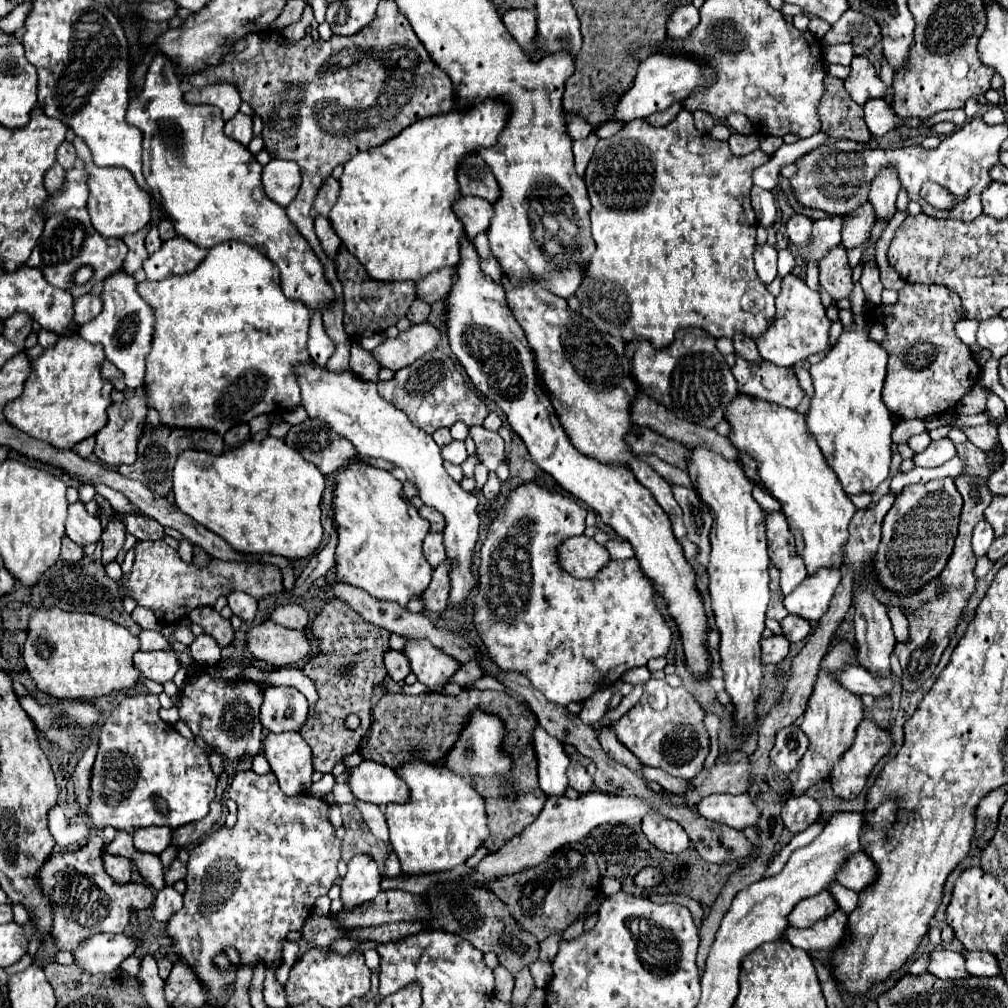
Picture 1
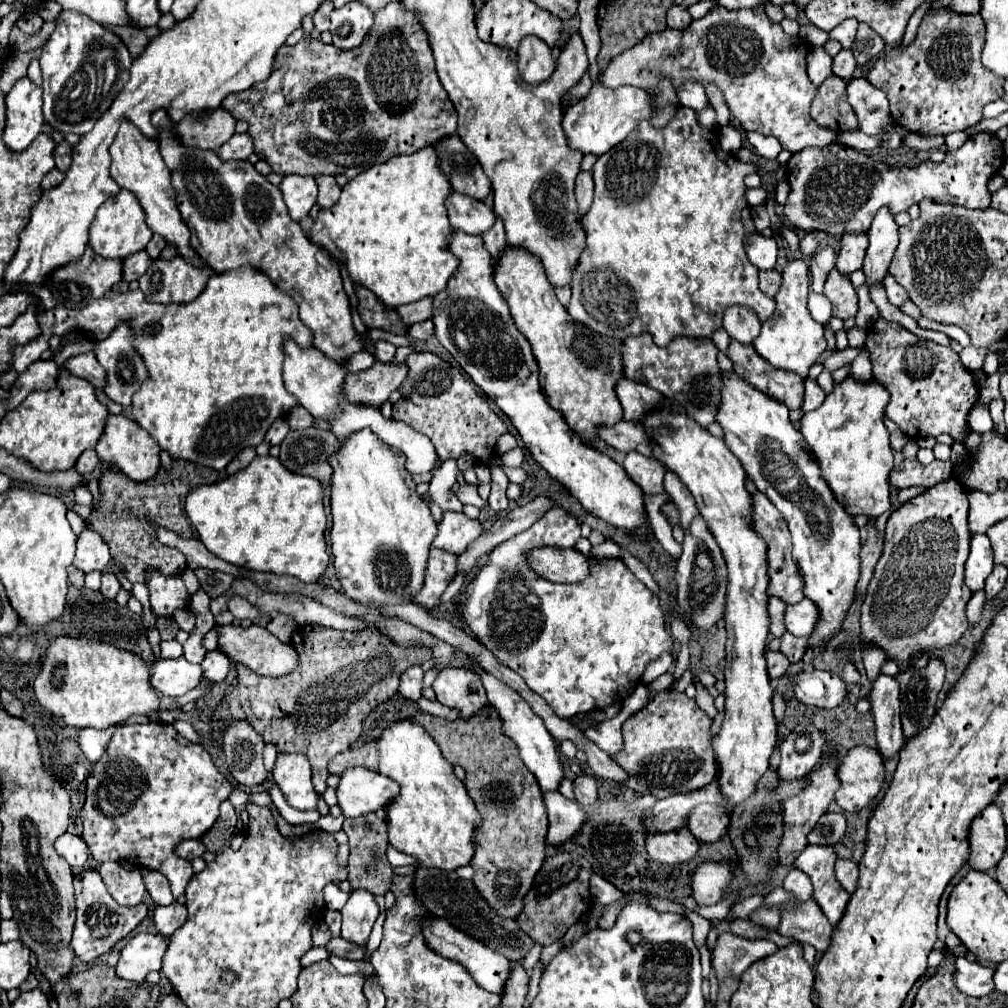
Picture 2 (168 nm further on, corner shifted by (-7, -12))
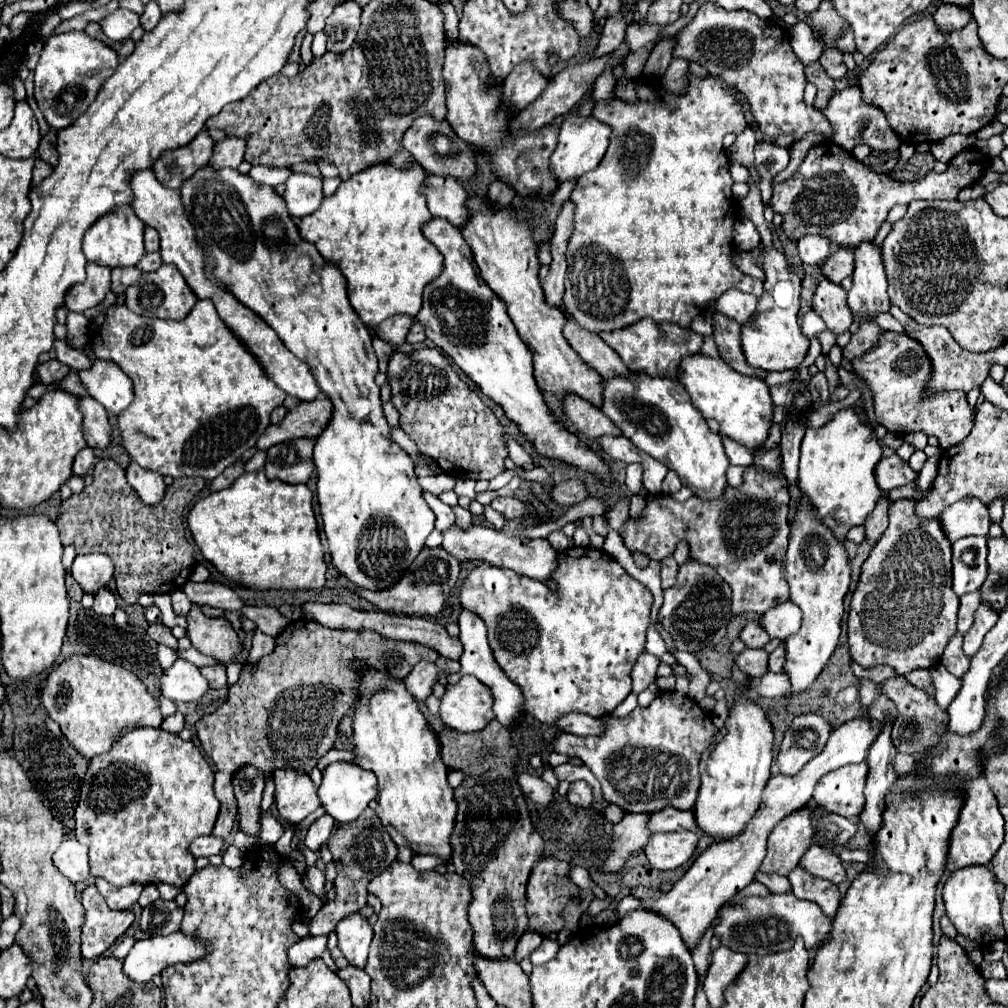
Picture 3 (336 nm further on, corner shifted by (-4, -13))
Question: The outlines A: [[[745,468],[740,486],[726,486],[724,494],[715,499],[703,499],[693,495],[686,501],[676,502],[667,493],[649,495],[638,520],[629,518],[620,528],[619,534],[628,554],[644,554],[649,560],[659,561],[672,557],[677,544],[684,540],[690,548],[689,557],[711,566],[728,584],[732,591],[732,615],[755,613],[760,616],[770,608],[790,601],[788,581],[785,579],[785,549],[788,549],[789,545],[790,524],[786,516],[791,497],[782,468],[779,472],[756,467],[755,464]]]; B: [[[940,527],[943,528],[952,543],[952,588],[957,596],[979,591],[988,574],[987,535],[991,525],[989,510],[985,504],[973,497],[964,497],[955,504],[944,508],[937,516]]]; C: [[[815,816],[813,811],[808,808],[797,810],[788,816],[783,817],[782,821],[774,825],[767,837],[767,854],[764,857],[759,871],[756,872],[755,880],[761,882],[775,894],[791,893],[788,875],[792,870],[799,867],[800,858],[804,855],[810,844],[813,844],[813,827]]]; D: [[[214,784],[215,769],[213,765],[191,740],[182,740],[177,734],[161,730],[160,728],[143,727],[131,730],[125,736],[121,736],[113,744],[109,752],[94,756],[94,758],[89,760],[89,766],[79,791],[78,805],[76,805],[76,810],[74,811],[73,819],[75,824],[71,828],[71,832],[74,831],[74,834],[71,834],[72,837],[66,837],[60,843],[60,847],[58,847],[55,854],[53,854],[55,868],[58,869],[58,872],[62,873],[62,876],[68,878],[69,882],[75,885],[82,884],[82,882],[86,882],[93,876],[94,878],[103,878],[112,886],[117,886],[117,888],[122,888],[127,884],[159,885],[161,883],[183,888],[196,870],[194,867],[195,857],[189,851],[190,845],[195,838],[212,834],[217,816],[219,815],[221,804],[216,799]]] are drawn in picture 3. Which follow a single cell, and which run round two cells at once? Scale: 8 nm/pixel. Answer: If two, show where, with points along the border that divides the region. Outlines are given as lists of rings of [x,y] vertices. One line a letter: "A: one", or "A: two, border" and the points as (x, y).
A: one
B: two, border (986, 536), (965, 536), (956, 539), (952, 543)
C: two, border (759, 871), (779, 873), (787, 877)
D: two, border (71, 837), (80, 841), (88, 848), (88, 871), (91, 875)

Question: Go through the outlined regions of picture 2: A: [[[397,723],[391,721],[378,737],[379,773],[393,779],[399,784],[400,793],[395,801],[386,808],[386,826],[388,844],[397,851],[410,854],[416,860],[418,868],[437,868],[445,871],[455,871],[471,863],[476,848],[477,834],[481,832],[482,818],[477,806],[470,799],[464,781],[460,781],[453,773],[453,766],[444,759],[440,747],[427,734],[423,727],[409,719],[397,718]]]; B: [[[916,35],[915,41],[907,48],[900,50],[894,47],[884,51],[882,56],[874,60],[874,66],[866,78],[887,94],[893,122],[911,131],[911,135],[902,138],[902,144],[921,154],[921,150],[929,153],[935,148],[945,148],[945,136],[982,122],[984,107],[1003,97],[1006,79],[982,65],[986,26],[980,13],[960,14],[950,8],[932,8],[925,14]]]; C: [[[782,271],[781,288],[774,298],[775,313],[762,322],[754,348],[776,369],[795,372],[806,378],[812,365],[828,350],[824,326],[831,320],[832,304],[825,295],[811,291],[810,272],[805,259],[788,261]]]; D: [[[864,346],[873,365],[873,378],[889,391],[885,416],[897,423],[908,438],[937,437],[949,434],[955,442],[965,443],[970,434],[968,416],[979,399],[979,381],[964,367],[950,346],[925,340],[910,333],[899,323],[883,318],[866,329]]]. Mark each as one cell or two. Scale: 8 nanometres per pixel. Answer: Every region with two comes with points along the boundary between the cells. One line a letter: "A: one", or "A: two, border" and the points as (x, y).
A: one
B: two, border (911, 132), (927, 135), (940, 134), (944, 136)
C: two, border (811, 291), (807, 295), (809, 314), (816, 321), (824, 325)
D: one

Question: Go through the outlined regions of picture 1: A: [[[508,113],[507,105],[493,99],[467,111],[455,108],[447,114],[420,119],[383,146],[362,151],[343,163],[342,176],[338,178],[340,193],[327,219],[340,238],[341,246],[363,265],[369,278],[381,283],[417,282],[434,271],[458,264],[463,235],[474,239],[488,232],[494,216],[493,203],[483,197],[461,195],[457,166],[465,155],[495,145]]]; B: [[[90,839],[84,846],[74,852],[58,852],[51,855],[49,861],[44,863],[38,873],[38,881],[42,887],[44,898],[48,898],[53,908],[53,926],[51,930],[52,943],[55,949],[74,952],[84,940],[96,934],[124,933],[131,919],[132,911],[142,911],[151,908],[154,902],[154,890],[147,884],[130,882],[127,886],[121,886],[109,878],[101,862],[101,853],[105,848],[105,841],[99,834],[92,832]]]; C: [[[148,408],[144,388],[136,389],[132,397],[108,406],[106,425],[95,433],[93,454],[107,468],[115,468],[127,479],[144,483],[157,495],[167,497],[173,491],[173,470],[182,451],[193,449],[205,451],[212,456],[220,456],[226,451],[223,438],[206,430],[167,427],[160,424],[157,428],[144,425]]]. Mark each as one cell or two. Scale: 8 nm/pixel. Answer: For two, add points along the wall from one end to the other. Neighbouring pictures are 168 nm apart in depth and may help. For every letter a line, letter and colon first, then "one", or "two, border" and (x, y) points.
A: two, border (460, 193), (450, 203), (450, 206), (452, 212), (463, 226), (465, 233)
B: one
C: two, border (146, 427), (137, 442), (136, 459), (134, 462), (129, 465), (119, 465), (116, 469)

